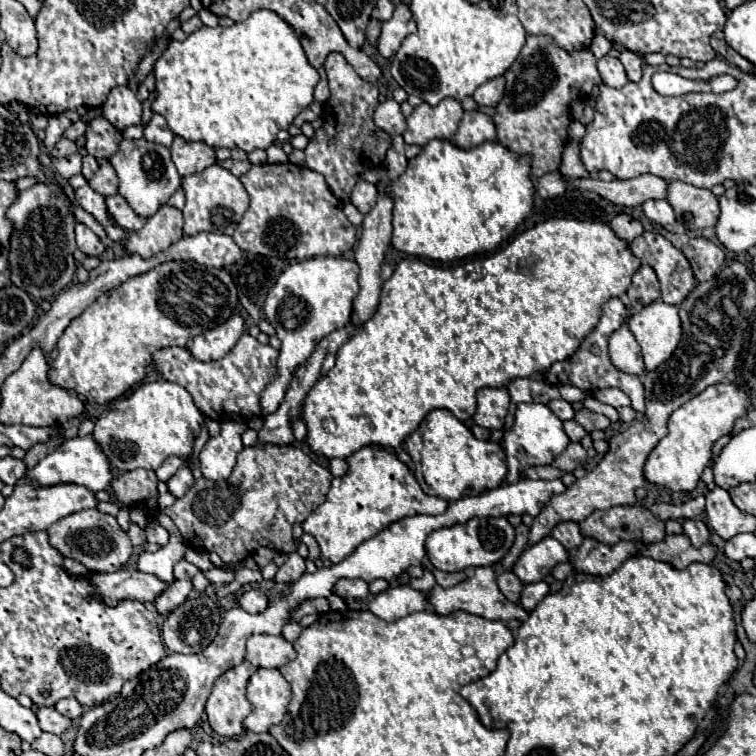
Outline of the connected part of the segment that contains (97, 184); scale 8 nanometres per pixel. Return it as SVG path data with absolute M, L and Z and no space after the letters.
M109 162L103 164L103 166L93 174L93 178L89 178L87 182L89 182L89 186L91 186L93 190L97 190L97 194L101 194L101 196L117 194L119 182L117 182L117 174L115 174L115 170L113 170L113 166L111 166Z

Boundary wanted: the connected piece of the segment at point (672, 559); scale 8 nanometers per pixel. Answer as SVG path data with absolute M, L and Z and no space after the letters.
M665 536L659 544L649 544L643 550L637 552L637 556L649 556L653 560L661 560L677 570L687 568L693 562L705 562L709 564L715 558L715 548L711 544L705 544L703 548L693 548L687 536Z

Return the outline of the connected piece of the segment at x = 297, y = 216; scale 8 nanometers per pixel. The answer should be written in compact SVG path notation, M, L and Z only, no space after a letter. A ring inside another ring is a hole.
M259 164L251 166L247 174L239 178L249 192L251 206L243 214L243 220L233 232L233 240L241 250L261 254L261 256L275 256L283 260L305 260L313 256L343 256L355 246L355 228L343 214L343 204L331 194L325 178L309 168L287 164Z

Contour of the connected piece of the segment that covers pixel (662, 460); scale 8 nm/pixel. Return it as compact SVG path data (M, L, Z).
M715 384L709 386L705 392L697 394L689 402L685 402L681 408L677 408L669 418L669 432L667 436L651 450L647 464L645 464L645 478L647 482L655 484L657 488L671 490L671 492L691 492L699 478L703 468L711 460L711 446L721 436L729 434L733 430L733 424L737 418L745 416L749 398L747 394L733 386L733 384Z

